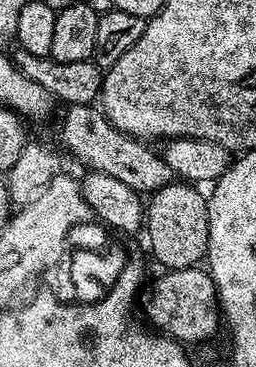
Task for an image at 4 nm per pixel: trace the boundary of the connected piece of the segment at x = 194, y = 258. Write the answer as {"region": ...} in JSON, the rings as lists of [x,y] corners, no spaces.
{"region":[[[174,180],[154,190],[147,202],[144,233],[149,233],[149,250],[165,270],[198,265],[209,252],[209,204],[196,185]]]}

